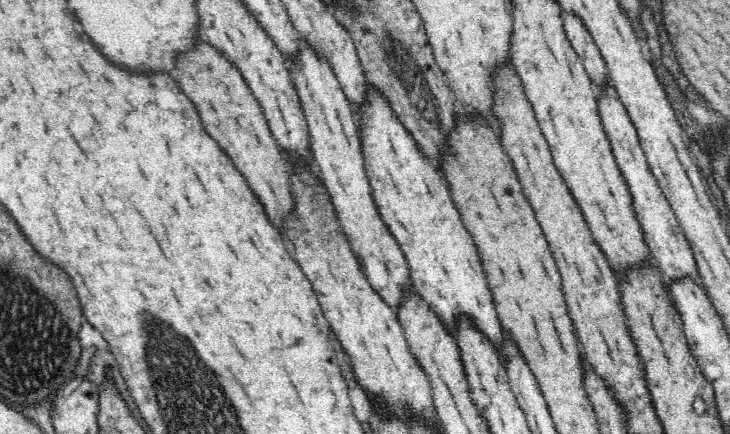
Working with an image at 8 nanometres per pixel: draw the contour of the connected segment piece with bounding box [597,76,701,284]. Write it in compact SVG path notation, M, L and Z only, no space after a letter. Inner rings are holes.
M608 76L608 84L604 88L597 90L598 114L602 119L604 131L610 139L612 154L622 176L628 183L630 196L632 197L632 207L636 213L636 219L640 223L640 229L644 233L644 241L650 250L651 259L662 272L662 277L667 282L682 281L692 279L701 284L700 274L698 273L697 263L694 259L693 251L689 246L684 231L680 227L678 219L662 192L656 177L650 170L647 158L639 144L637 130L630 120L625 106L619 99L619 94L615 91L611 78Z

